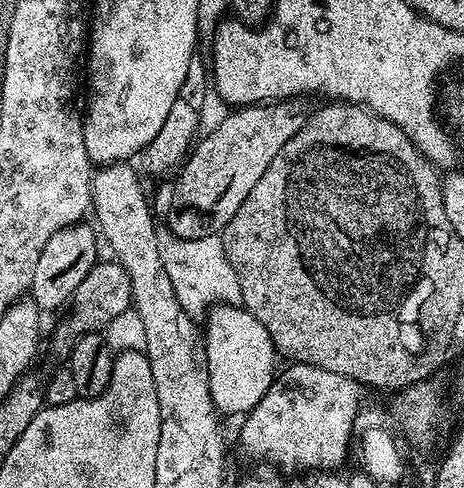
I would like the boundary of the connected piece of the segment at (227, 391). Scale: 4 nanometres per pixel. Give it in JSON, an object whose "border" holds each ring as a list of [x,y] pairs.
{"border":[[[219,303],[204,324],[206,361],[210,375],[210,393],[219,413],[245,414],[258,405],[260,398],[274,385],[276,353],[266,327],[241,306]]]}

